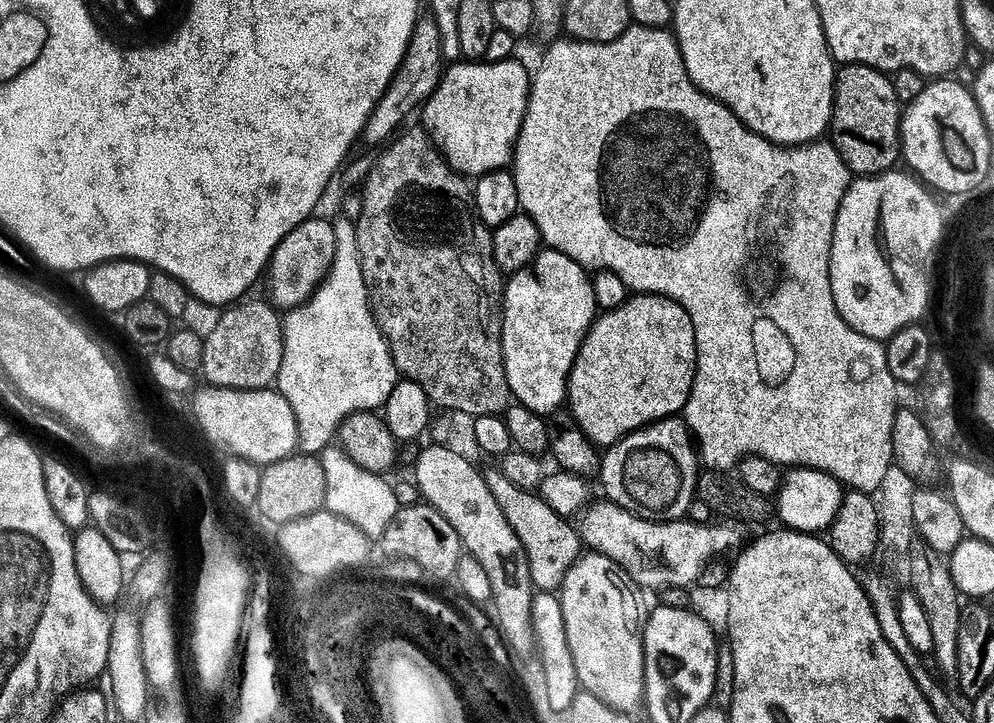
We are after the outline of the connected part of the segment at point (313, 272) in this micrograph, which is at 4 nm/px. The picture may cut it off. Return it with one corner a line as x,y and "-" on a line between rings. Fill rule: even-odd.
309,218
296,227
287,238
277,246
276,252
272,255
270,267
266,272
266,281
268,280
268,288
272,291
270,297
271,303
280,310
293,310
300,308
308,303
315,295
317,289
325,280
332,270
332,263
336,261
336,229
333,221
316,220
317,218

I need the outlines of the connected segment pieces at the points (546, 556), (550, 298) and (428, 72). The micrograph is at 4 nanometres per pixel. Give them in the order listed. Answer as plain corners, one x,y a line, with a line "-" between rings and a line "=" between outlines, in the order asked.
496,468
485,473
485,479
496,501
501,506
512,530
519,538
528,563
529,581
537,591
557,589
564,581
565,574
574,565
578,552
572,549
572,534
575,527
560,516
548,502
539,495
532,495
527,489
514,485
=
541,251
531,270
515,273
506,284
504,293
504,365
506,378
515,403
543,418
565,407
568,398
568,379
580,348
584,345
592,325
598,319
596,292
588,281
589,273
566,254
=
432,14
423,15
417,21
407,56
396,79
387,94
380,100
379,106
372,112
364,128
363,141
370,144
380,144
386,141
415,109
417,111
424,103
427,103
443,80
446,71
445,62
443,40
436,17

